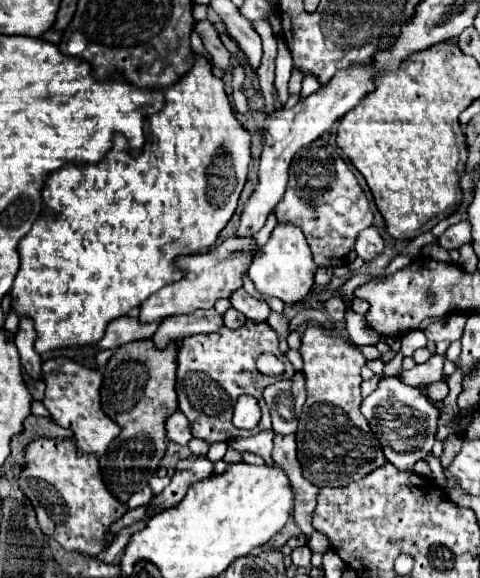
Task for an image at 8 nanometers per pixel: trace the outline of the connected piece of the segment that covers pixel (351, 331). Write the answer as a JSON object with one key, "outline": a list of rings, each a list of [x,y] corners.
{"outline":[[[346,309],[345,323],[349,339],[357,346],[376,345],[381,340],[381,336],[369,328],[364,315]]]}

